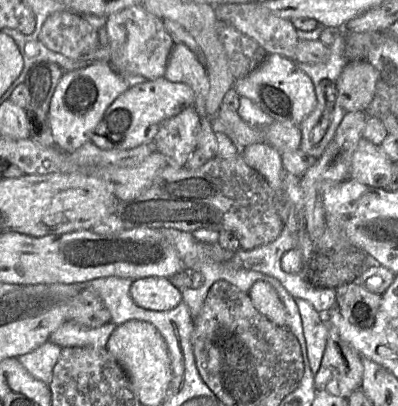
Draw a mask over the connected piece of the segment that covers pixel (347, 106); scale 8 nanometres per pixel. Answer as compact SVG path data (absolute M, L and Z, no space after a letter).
M366 60L348 62L335 86L337 104L345 112L364 112L376 94L379 73Z

